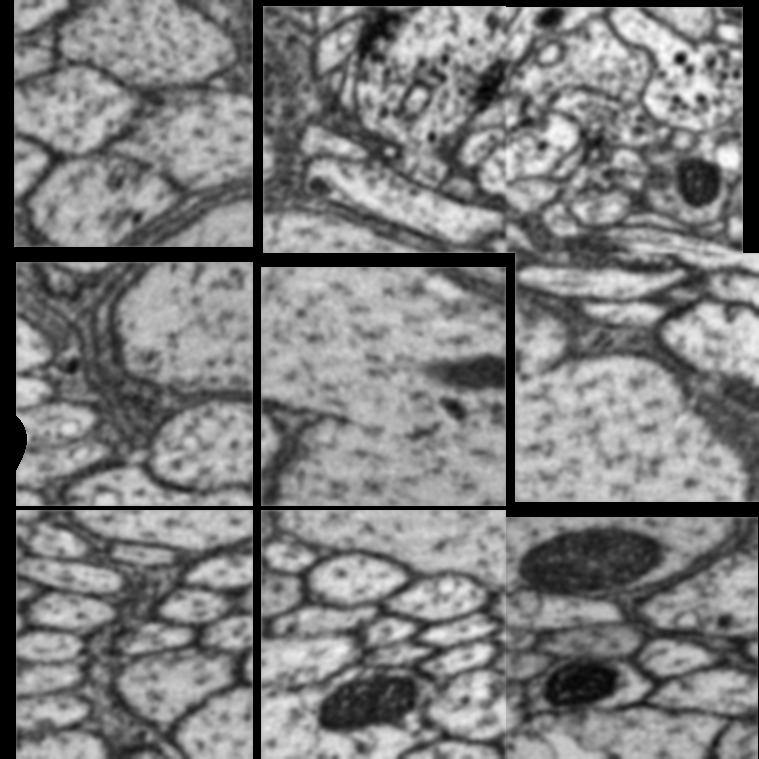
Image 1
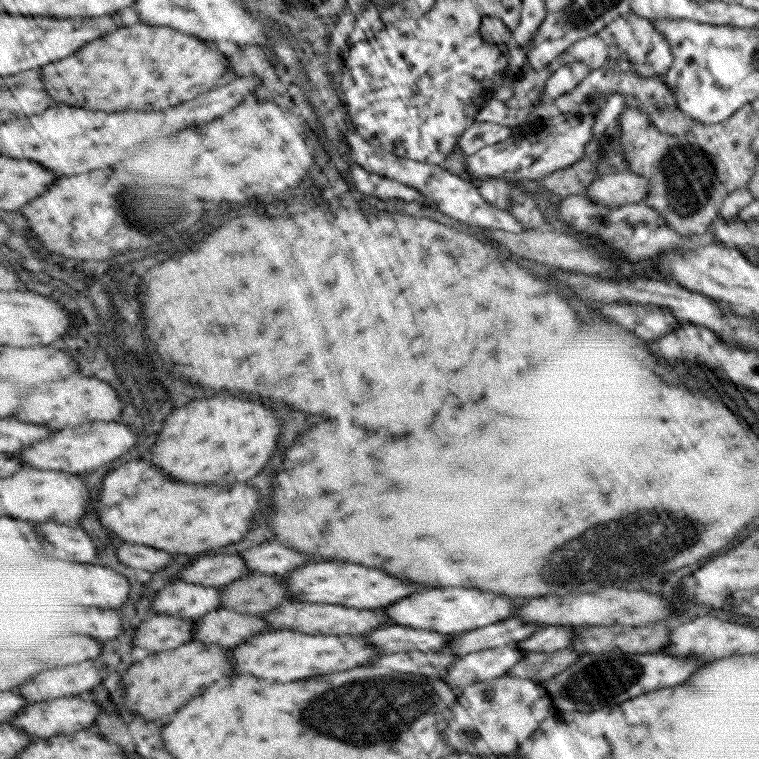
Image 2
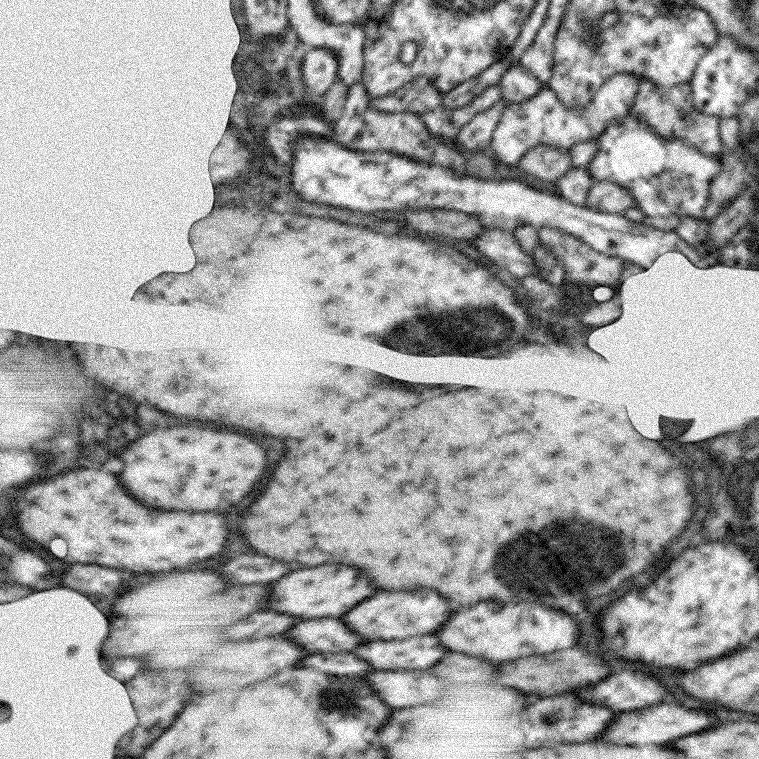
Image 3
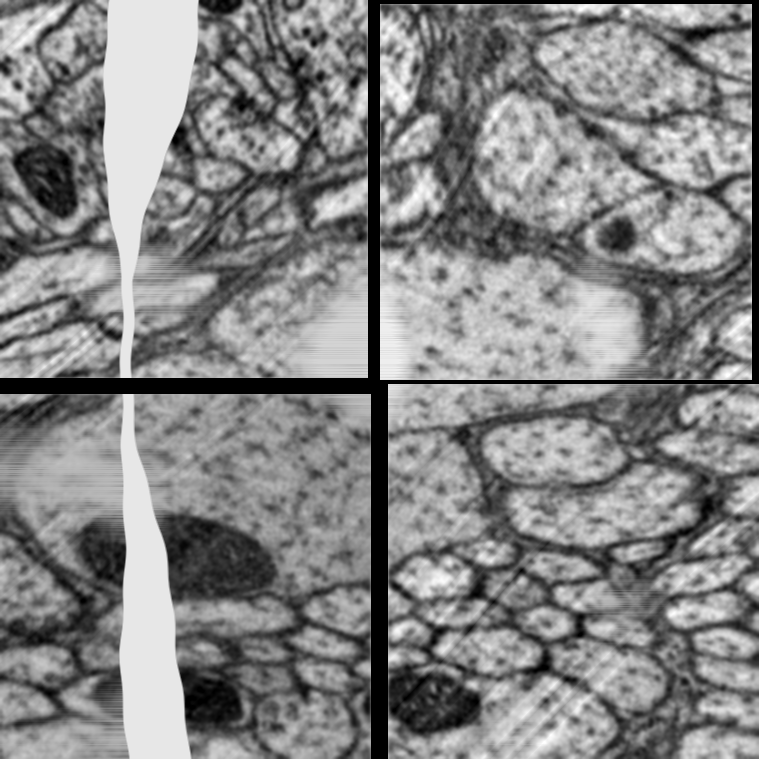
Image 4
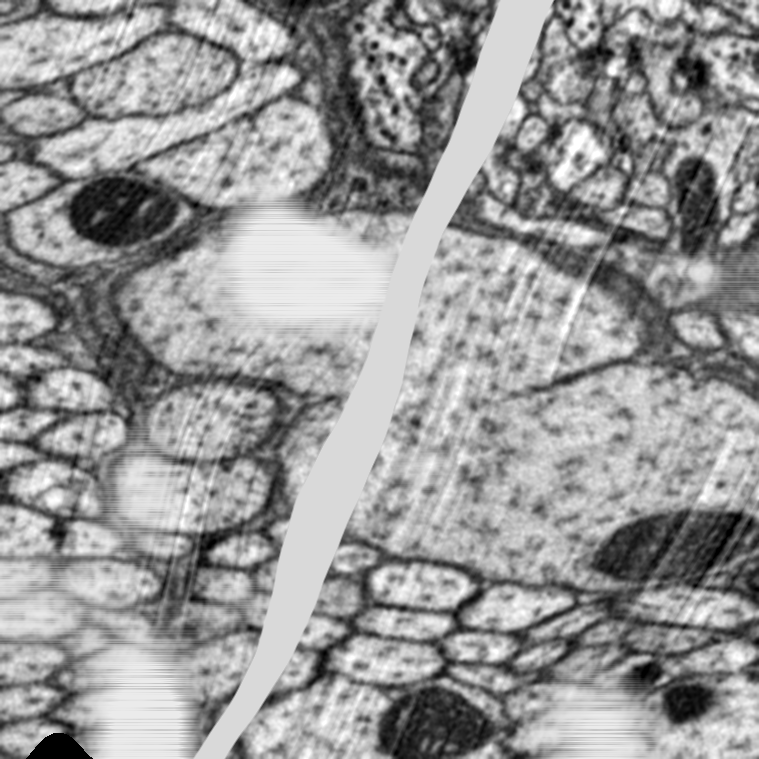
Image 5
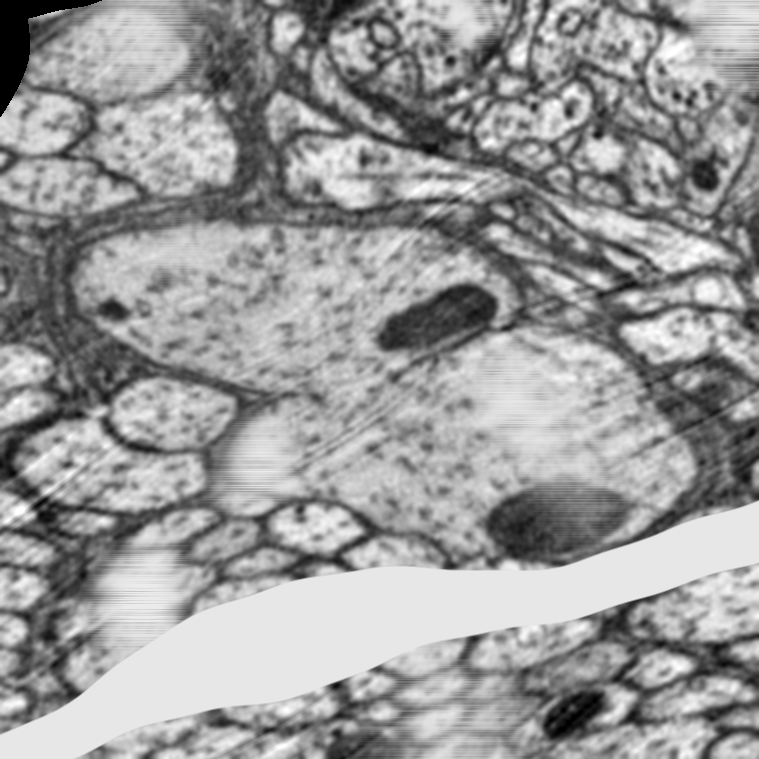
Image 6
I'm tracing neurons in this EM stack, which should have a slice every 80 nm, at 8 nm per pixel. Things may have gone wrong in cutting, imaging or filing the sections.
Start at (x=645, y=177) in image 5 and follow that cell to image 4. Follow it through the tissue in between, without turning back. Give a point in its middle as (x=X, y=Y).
(x=165, y=197)

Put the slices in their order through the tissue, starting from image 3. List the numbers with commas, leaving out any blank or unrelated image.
3, 6, 1, 4, 2, 5

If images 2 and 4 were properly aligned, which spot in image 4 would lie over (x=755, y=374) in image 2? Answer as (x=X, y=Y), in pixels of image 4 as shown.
(x=15, y=370)

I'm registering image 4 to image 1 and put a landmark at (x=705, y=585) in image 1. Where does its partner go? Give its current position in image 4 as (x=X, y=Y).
(x=45, y=579)

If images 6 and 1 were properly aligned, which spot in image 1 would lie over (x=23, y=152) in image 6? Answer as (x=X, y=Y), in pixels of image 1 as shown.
(x=46, y=150)

